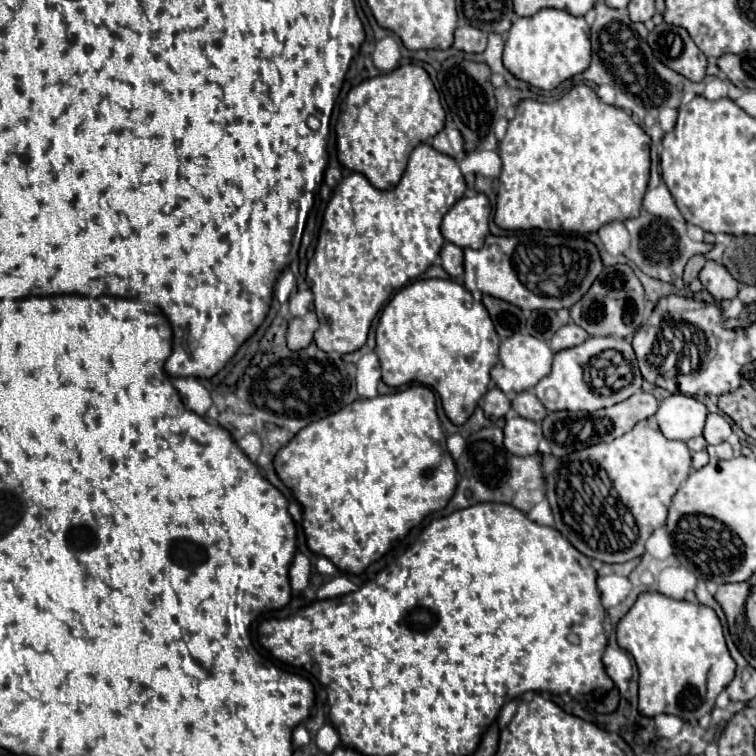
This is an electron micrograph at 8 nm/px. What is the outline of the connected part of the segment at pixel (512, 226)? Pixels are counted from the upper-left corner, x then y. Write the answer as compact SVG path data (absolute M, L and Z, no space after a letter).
M585 84L573 86L555 102L537 102L525 98L517 104L515 118L509 120L505 138L499 142L503 170L499 176L495 224L505 230L569 230L597 232L611 220L627 220L639 216L643 194L649 184L651 138L631 120L631 116L615 106L603 104L593 88Z

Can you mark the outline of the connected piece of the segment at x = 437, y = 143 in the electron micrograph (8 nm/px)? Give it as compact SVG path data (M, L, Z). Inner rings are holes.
M445 127L431 140L431 146L443 154L456 158L463 152L464 142L459 130Z

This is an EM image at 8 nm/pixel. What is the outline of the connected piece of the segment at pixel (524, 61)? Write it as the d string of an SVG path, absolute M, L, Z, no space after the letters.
M543 8L529 18L519 18L517 22L513 22L503 52L505 68L513 76L541 90L553 90L563 80L581 74L583 70L589 68L589 62L591 62L591 30L585 18L571 16L569 12L557 8Z

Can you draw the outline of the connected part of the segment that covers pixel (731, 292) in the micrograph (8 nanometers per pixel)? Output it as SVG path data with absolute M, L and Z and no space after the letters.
M715 260L705 262L703 270L699 272L699 280L703 288L707 288L715 296L715 300L733 300L737 296L739 282L723 264Z

